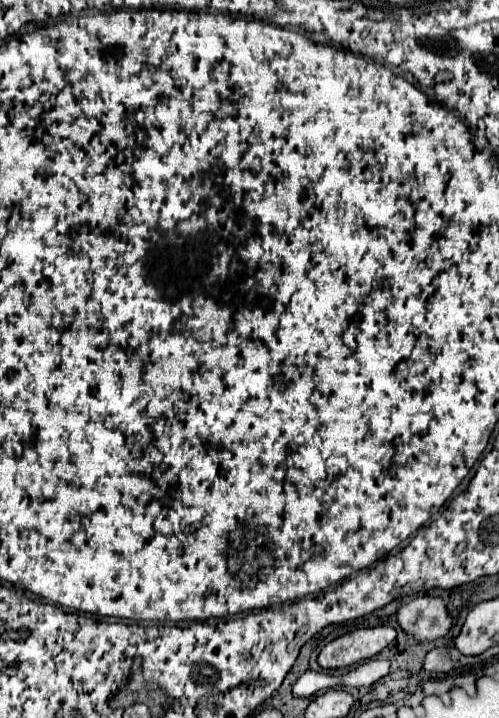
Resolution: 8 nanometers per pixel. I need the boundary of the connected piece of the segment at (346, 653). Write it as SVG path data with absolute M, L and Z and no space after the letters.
M388 624L374 628L356 628L328 642L318 656L318 664L324 670L344 668L378 654L394 640L396 640L396 630Z

